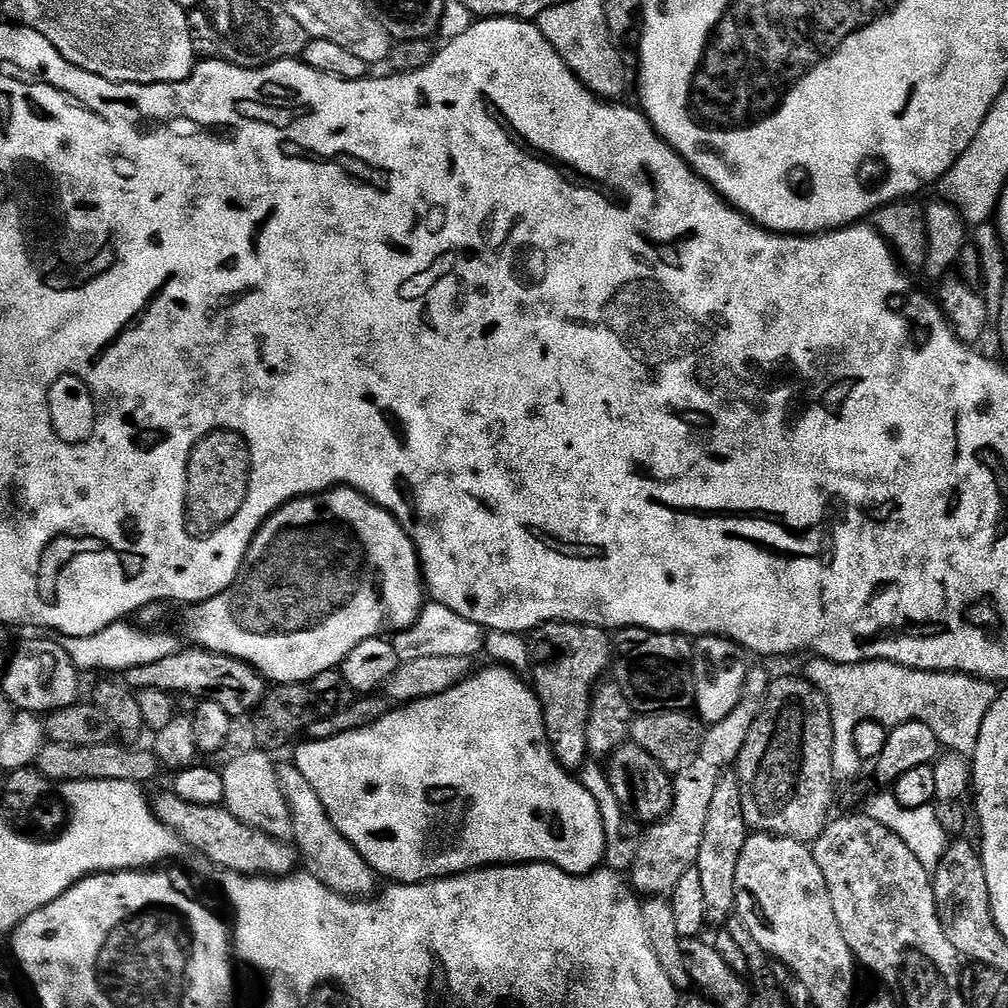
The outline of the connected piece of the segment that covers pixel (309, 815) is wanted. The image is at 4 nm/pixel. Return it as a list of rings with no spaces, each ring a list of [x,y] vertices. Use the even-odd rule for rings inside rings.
[[[281,763],[277,767],[278,782],[282,786],[282,794],[290,806],[292,815],[292,840],[302,857],[302,864],[306,867],[307,875],[312,876],[318,882],[325,884],[332,892],[337,892],[339,896],[349,898],[368,898],[377,891],[376,883],[378,877],[372,871],[372,867],[354,850],[346,838],[330,822],[330,814],[326,806],[322,806],[322,798],[314,794],[314,786],[302,778],[302,770],[298,770],[295,763]]]

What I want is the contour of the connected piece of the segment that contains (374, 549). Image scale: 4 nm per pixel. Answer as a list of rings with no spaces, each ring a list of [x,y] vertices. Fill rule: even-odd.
[[[341,486],[332,488],[328,492],[322,492],[319,496],[303,496],[301,500],[291,500],[286,506],[278,509],[252,539],[244,565],[240,567],[234,583],[222,594],[204,600],[201,604],[191,605],[185,611],[188,613],[184,616],[184,632],[188,635],[187,643],[189,645],[205,648],[208,652],[217,652],[220,656],[229,656],[231,660],[239,660],[240,663],[247,664],[249,668],[261,672],[264,679],[273,685],[307,684],[318,674],[339,669],[350,654],[350,650],[354,650],[354,646],[367,640],[383,637],[385,634],[397,634],[414,626],[425,605],[424,573],[420,567],[420,556],[416,553],[412,539],[406,535],[402,525],[384,508],[367,500],[361,492]]]

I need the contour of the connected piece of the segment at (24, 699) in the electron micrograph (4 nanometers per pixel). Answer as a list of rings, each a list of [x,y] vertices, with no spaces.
[[[55,639],[32,640],[13,654],[12,661],[4,672],[2,691],[13,708],[21,712],[51,714],[81,699],[80,676],[82,677],[81,669],[76,667],[70,654],[66,654],[66,650],[62,650]]]

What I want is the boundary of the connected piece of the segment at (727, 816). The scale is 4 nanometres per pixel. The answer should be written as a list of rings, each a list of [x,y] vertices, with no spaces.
[[[727,772],[715,787],[701,849],[694,865],[701,875],[702,894],[705,895],[707,918],[711,925],[722,924],[735,913],[738,859],[749,835],[750,829],[742,812],[740,781],[735,773]]]

